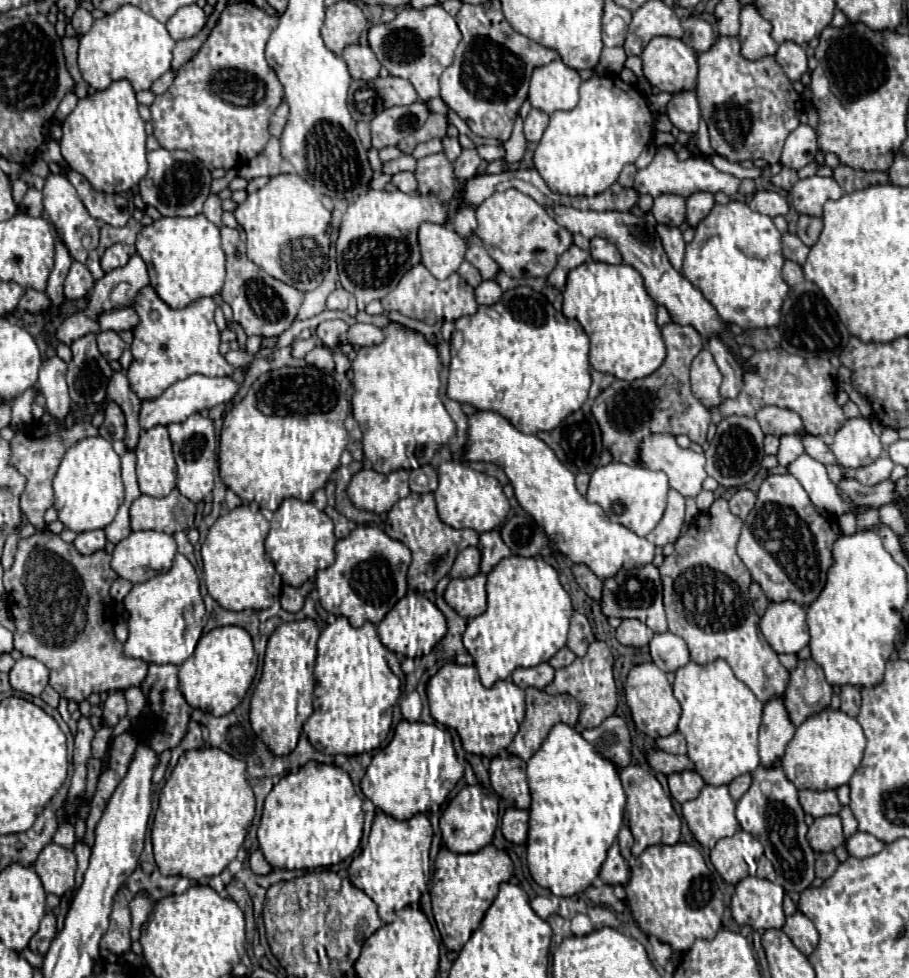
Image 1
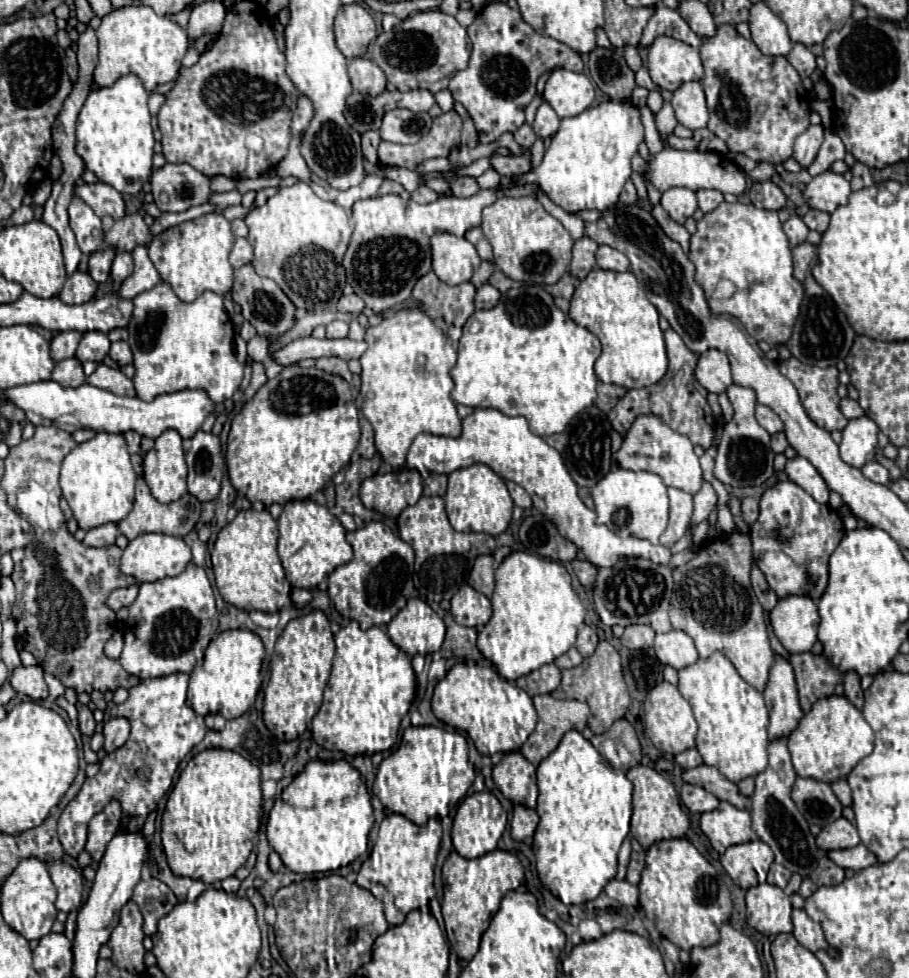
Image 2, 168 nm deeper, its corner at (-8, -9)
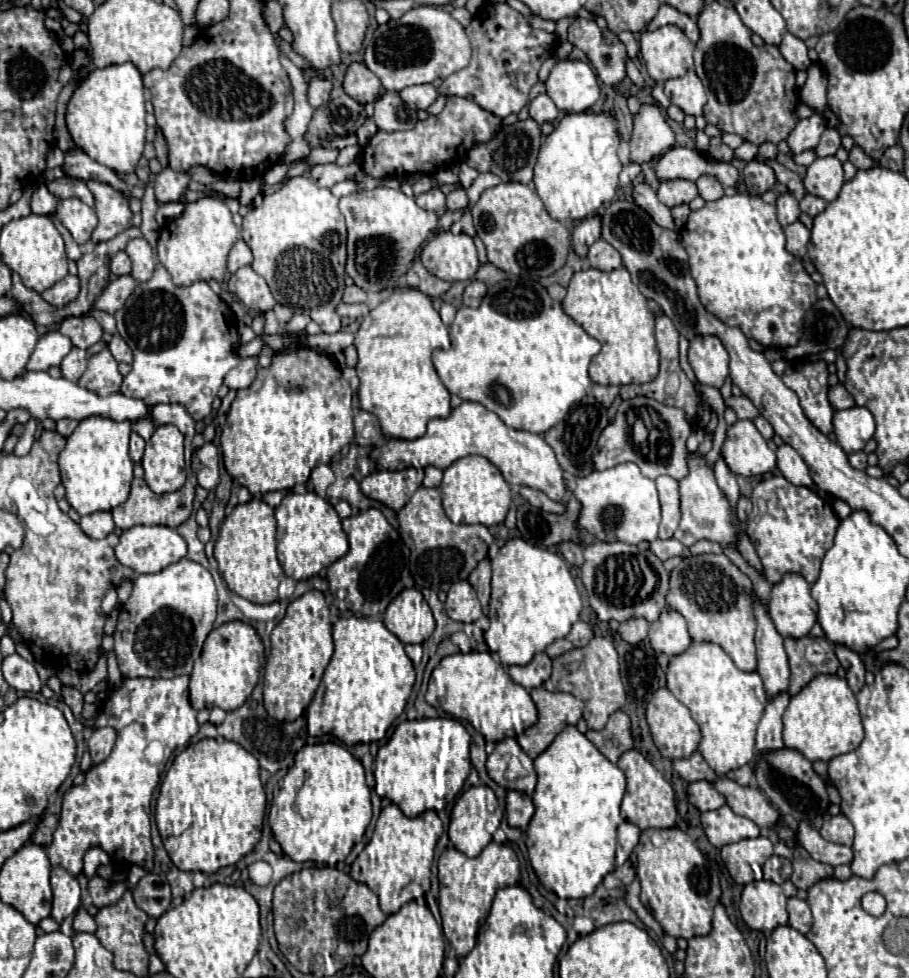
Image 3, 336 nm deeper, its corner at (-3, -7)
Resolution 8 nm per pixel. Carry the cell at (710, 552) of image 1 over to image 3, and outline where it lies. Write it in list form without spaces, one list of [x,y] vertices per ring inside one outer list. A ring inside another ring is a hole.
[[[724,554],[686,556],[670,572],[666,604],[686,618],[694,642],[714,642],[724,648],[732,662],[744,670],[756,670],[756,620],[752,620],[752,582]]]

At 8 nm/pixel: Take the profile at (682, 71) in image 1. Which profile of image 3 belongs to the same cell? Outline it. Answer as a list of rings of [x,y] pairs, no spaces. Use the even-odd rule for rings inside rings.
[[[662,26],[662,28],[654,30],[654,32],[648,32],[646,30],[642,34],[642,38],[640,38],[640,54],[642,54],[642,60],[646,64],[646,70],[648,70],[650,78],[656,80],[656,82],[666,82],[670,78],[684,76],[684,72],[688,72],[694,66],[692,52],[694,52],[694,44],[676,26]]]

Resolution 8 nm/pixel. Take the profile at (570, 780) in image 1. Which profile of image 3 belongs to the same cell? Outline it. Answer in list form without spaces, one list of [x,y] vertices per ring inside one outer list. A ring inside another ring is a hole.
[[[576,726],[564,728],[564,730],[554,738],[554,742],[534,760],[534,768],[536,768],[536,774],[538,774],[538,784],[536,784],[536,790],[534,790],[534,794],[532,794],[532,802],[534,802],[536,812],[534,812],[534,816],[532,816],[530,824],[528,824],[528,830],[526,830],[526,848],[528,848],[530,864],[532,864],[532,868],[534,868],[536,876],[538,876],[538,880],[540,880],[540,884],[542,884],[546,890],[558,894],[558,898],[566,898],[566,900],[586,898],[586,896],[590,896],[590,894],[596,890],[596,886],[602,882],[602,878],[604,878],[606,874],[614,872],[614,868],[616,868],[616,862],[614,862],[616,828],[624,822],[622,816],[620,816],[620,802],[622,802],[622,796],[624,796],[624,792],[626,792],[626,776],[624,776],[624,772],[622,772],[616,764],[612,764],[610,760],[606,760],[606,758],[598,752],[598,748],[596,748],[584,734],[580,734],[580,732],[576,730]]]

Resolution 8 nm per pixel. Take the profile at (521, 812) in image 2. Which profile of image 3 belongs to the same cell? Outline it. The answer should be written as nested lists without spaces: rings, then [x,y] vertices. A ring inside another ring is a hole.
[[[514,790],[508,792],[508,796],[506,796],[506,820],[508,820],[508,826],[526,830],[532,816],[534,816],[534,804],[532,804],[530,796],[514,792]]]

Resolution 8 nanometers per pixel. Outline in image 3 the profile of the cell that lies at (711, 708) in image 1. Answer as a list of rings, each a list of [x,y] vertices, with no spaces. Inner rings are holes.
[[[692,642],[684,654],[670,660],[666,678],[668,690],[690,708],[692,718],[700,726],[702,740],[698,752],[704,756],[708,766],[718,776],[726,776],[744,764],[752,764],[756,726],[766,704],[766,692],[758,672],[738,670],[718,644]]]

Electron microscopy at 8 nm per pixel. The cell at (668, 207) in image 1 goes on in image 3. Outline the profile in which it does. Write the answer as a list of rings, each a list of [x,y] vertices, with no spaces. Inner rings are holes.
[[[688,180],[662,182],[660,188],[658,188],[658,200],[662,204],[666,204],[668,208],[674,208],[674,206],[680,206],[680,204],[688,204],[696,196],[698,196],[696,184],[688,182]]]

